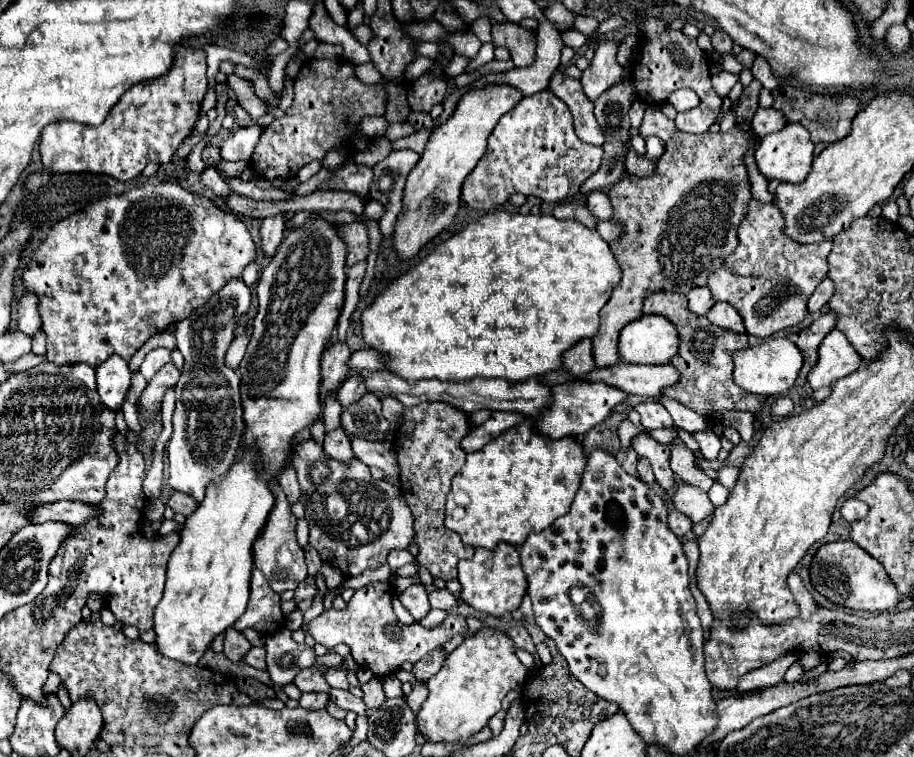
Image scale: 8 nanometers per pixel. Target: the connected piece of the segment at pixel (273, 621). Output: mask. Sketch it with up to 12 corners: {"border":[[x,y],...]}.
{"border":[[255,568],[235,630],[271,634],[283,626],[281,598]]}

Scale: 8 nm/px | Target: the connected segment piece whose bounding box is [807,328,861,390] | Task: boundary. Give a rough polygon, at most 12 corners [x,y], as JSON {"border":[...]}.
{"border":[[837,328],[819,346],[807,382],[831,386],[859,368],[861,356]]}

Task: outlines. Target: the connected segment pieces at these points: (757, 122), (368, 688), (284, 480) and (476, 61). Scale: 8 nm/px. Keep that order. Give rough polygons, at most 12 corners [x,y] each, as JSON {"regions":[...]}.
{"regions":[[[759,108],[751,120],[757,138],[779,132],[787,120],[773,108]],[[377,678],[363,684],[363,702],[377,710],[385,702]],[[291,464],[279,474],[279,484],[291,504],[299,500],[299,482]],[[483,43],[477,56],[471,60],[465,73],[494,59],[494,45]]]}

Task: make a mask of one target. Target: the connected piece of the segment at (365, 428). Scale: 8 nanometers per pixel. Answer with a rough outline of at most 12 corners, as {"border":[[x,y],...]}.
{"border":[[371,392],[343,410],[347,436],[383,440],[389,422]]}

